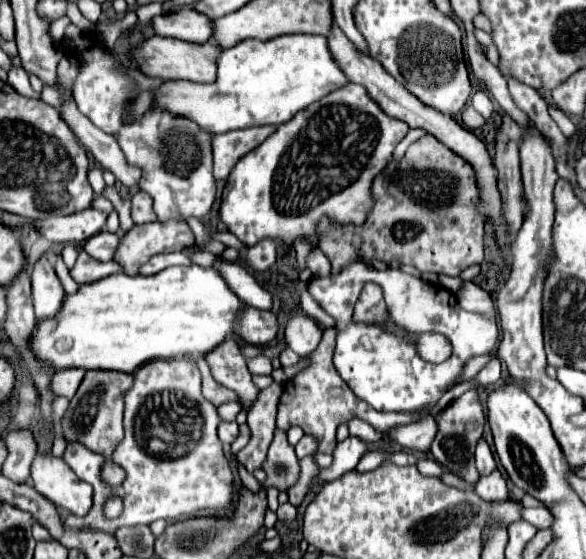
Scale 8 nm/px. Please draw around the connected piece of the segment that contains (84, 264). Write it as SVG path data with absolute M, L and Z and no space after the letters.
M79 252L77 262L69 272L77 284L87 284L87 282L95 282L105 276L121 272L121 266L117 262L99 262L91 258L87 252Z

